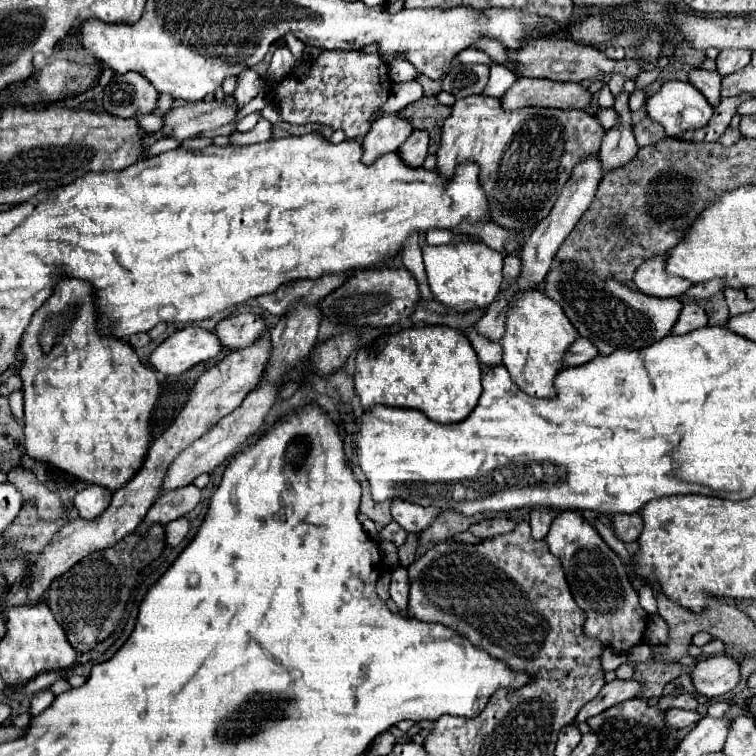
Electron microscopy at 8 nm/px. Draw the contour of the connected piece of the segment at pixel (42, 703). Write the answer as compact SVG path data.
M42 690L38 692L34 698L32 698L32 706L30 706L30 714L32 716L38 716L44 708L48 708L52 702L54 702L54 694L50 690Z

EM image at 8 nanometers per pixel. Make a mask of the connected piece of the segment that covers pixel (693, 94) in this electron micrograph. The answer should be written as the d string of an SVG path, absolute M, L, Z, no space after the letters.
M666 82L646 100L646 114L662 124L666 134L678 138L686 130L698 130L712 118L706 98L690 82Z

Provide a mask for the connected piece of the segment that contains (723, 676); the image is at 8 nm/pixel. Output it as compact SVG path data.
M710 656L696 662L692 674L696 694L716 698L732 690L740 680L740 664L728 656Z

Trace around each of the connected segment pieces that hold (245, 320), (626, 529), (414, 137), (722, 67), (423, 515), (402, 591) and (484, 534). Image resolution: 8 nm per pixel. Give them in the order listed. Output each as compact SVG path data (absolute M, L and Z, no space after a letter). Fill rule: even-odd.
M234 314L224 320L220 320L214 326L214 332L222 346L228 348L244 348L246 344L252 344L256 336L264 334L264 320L258 314Z
M614 514L612 516L612 526L614 526L614 534L618 540L622 540L624 544L628 542L636 542L638 534L642 532L642 518L640 514Z
M416 130L410 134L410 138L398 148L398 156L402 158L402 162L406 162L410 168L418 168L422 166L426 152L428 152L428 132Z
M722 50L720 56L716 58L716 72L720 76L734 74L742 70L750 62L752 52L742 52L742 50Z
M394 500L390 510L392 510L392 518L406 532L412 532L412 534L426 530L434 522L434 518L440 514L440 510L436 506L420 506L420 504L412 504L408 500Z
M396 568L392 572L392 582L390 582L390 598L396 602L400 614L408 614L408 574L406 568Z
M486 518L486 520L480 520L478 524L472 524L468 530L478 536L478 538L494 538L498 534L506 534L514 528L514 522L508 520L508 518Z

